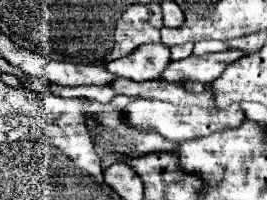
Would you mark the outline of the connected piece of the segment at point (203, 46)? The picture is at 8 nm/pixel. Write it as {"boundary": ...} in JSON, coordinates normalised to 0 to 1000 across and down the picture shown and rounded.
{"boundary":[[[757,200],[734,210],[723,240],[723,275],[760,280],[779,265],[809,265],[858,250],[858,235],[835,205],[820,200]]]}

